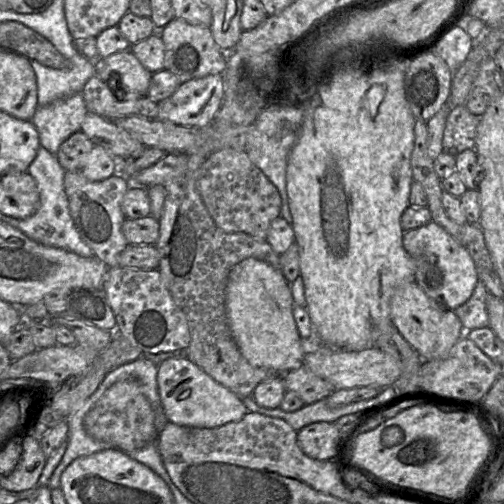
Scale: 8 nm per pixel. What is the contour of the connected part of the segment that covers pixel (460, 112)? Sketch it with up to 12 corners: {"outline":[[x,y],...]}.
{"outline":[[465,105],[451,108],[442,152],[456,157],[475,148],[479,117]]}

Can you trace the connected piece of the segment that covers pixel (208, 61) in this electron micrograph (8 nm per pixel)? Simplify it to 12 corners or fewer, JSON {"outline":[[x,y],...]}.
{"outline":[[174,17],[158,31],[180,83],[224,73],[210,27]]}

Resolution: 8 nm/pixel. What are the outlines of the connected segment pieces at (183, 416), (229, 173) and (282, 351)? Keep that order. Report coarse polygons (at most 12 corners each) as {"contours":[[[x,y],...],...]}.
{"contours":[[[184,356],[158,366],[168,422],[217,428],[243,401]],[[245,151],[212,152],[197,189],[216,225],[266,241],[277,188]],[[233,266],[228,325],[252,366],[287,373],[305,341],[281,269]]]}

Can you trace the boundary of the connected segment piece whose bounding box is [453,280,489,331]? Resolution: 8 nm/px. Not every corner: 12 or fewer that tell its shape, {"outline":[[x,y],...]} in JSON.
{"outline":[[478,281],[471,297],[453,310],[465,329],[489,327],[489,292]]}

